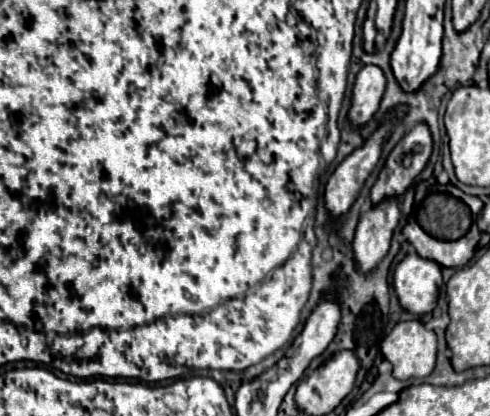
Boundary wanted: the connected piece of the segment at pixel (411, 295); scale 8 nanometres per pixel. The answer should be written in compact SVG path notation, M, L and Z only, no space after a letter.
M416 253L406 255L396 265L392 279L400 305L406 311L424 315L436 307L438 287L442 285L442 271L436 261L422 259Z

